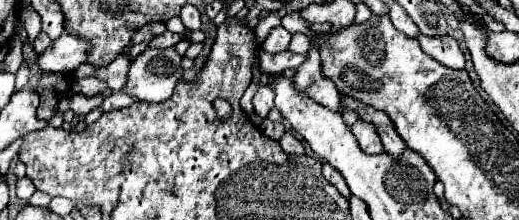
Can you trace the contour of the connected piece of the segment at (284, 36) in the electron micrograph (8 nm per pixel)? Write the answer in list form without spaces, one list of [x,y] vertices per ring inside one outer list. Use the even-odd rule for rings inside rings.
[[[275,27],[275,29],[267,35],[267,39],[263,41],[261,49],[263,49],[263,51],[267,51],[267,53],[287,51],[289,41],[291,41],[291,33],[289,33],[287,29],[283,29],[283,27]]]

